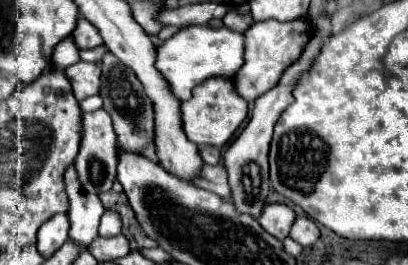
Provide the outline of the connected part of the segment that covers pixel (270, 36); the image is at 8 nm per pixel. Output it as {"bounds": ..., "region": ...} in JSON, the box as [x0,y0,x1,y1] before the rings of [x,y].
{"bounds":[233,18,309,102],"region":[[[303,18],[293,22],[265,20],[265,22],[253,22],[243,34],[245,34],[245,62],[241,70],[233,76],[233,86],[247,102],[253,102],[269,88],[273,88],[279,82],[283,70],[299,58],[301,48],[309,38],[309,26]]]}

